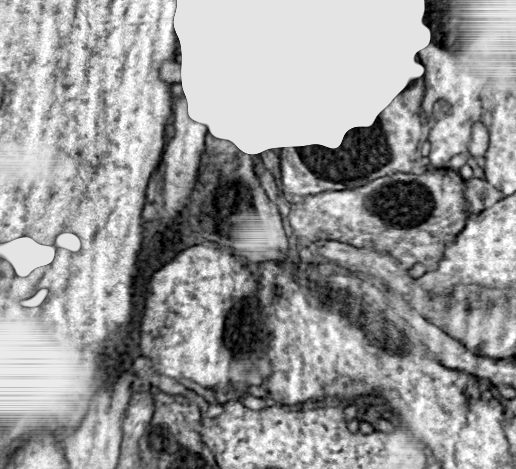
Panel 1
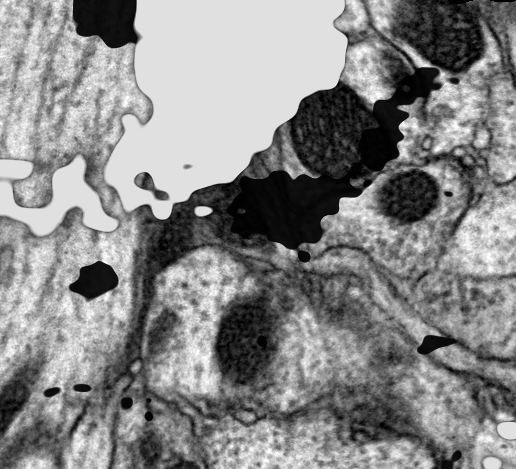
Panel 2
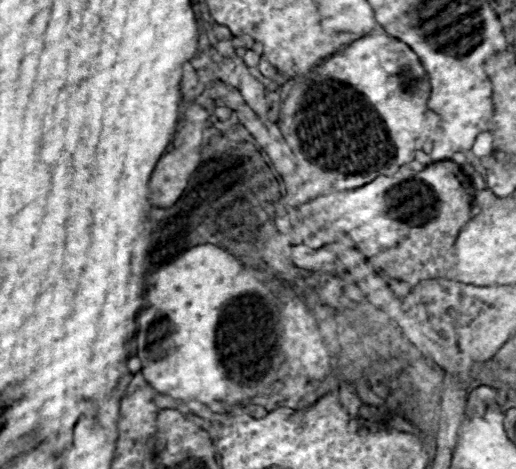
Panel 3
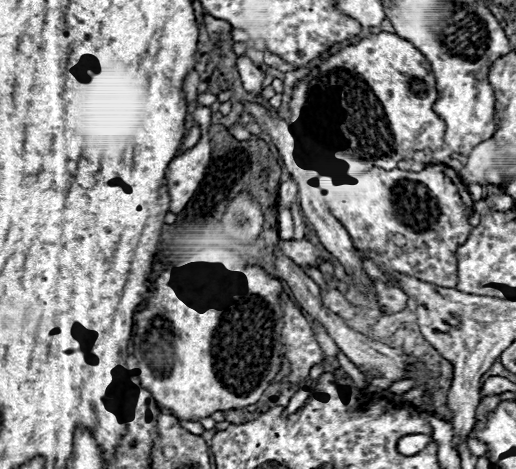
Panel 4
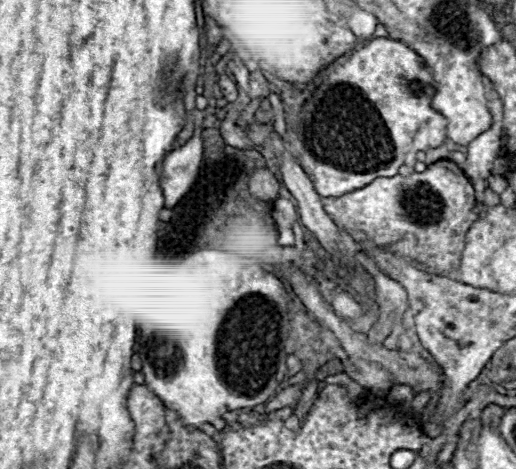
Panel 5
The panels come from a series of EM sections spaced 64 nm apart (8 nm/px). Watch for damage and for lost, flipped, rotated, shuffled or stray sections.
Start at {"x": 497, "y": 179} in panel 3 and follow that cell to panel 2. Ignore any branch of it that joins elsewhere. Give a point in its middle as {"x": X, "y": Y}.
{"x": 515, "y": 135}

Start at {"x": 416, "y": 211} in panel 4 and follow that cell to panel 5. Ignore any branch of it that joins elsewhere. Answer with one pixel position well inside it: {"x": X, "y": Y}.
{"x": 423, "y": 219}

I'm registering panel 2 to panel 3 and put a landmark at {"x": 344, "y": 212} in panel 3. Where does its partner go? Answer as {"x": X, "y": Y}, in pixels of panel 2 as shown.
{"x": 347, "y": 214}

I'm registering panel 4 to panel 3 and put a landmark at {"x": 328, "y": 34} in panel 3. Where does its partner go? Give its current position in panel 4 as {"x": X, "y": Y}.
{"x": 335, "y": 21}

